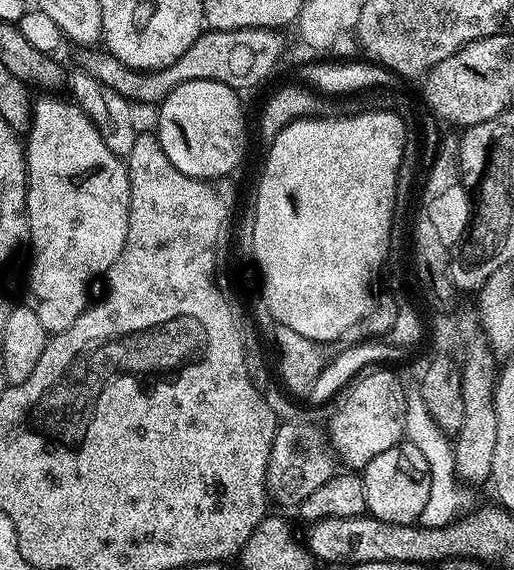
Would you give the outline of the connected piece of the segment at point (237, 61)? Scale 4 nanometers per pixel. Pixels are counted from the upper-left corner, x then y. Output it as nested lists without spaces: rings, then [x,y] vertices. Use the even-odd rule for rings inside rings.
[[[208,29],[201,33],[198,39],[190,47],[186,47],[183,55],[178,55],[170,67],[161,69],[135,69],[124,65],[113,53],[101,51],[92,47],[82,61],[82,67],[87,70],[94,79],[100,80],[122,95],[131,103],[140,105],[159,106],[160,102],[174,91],[182,83],[191,81],[213,81],[214,83],[226,83],[231,89],[245,91],[251,85],[264,81],[276,69],[280,56],[284,53],[283,32],[275,29]]]

